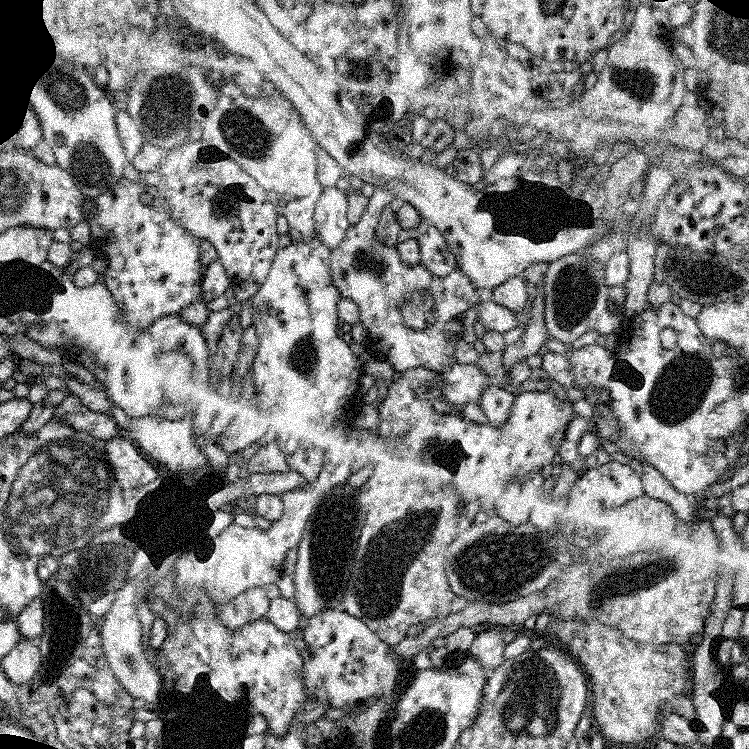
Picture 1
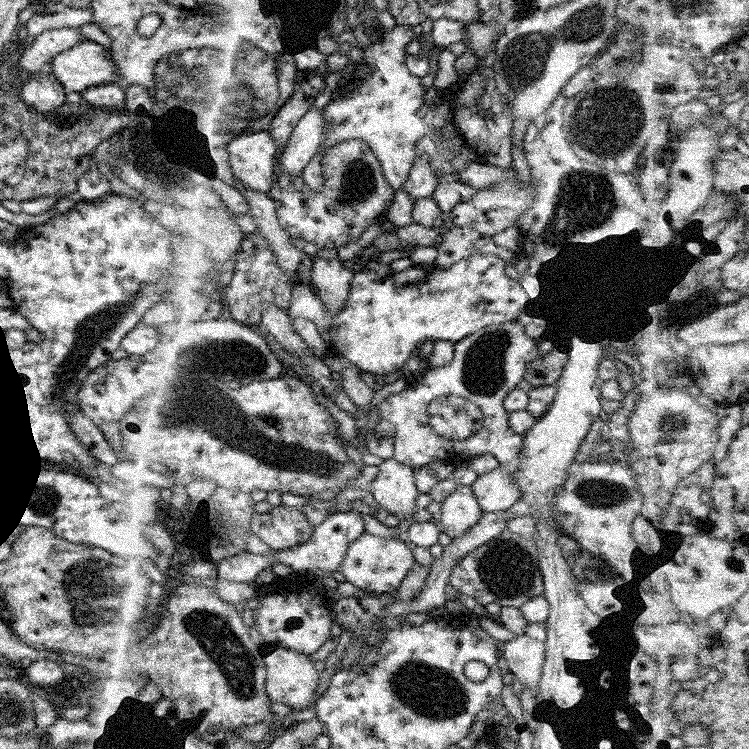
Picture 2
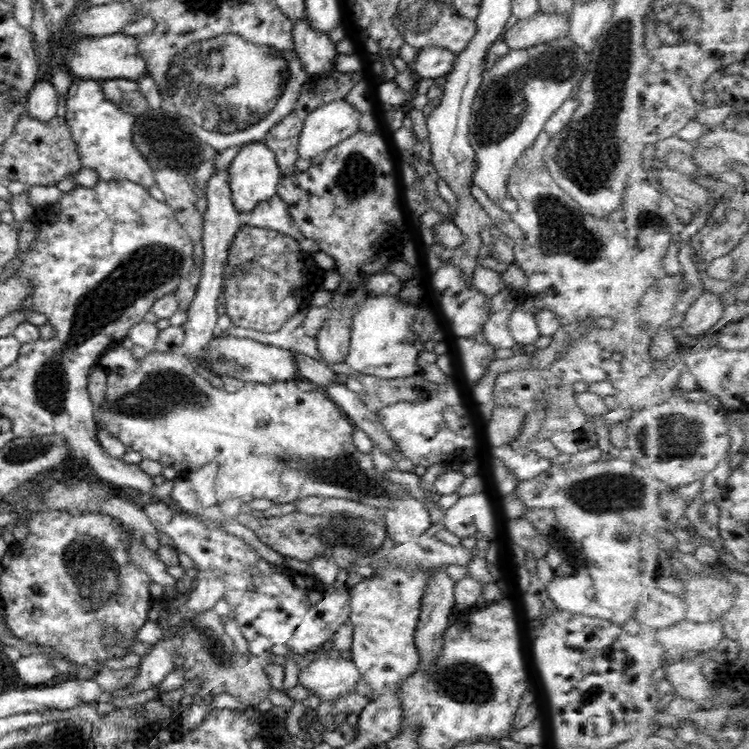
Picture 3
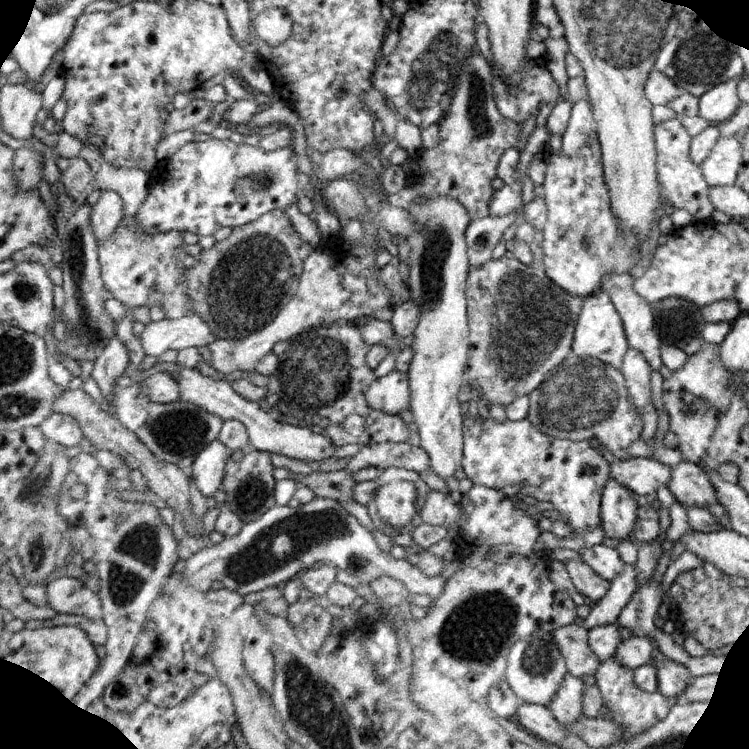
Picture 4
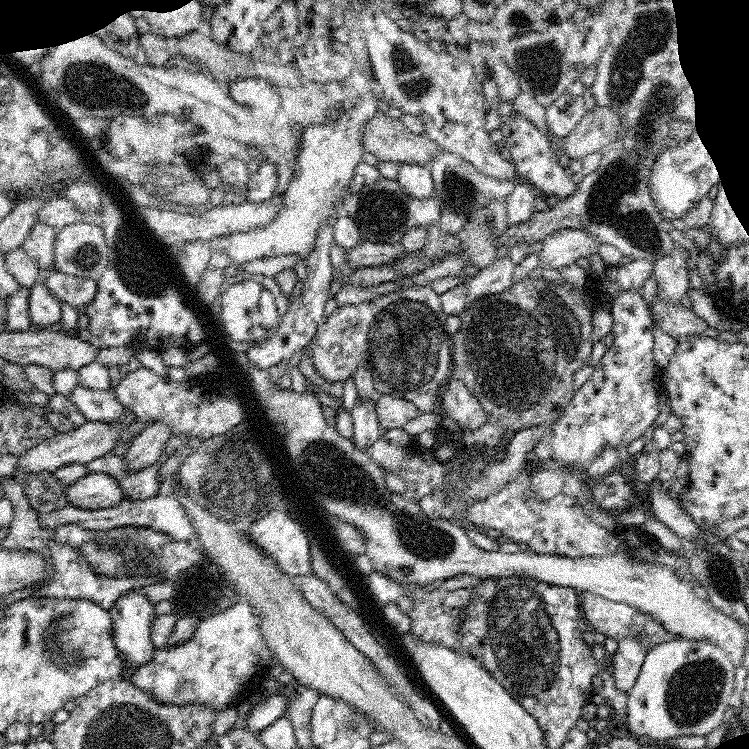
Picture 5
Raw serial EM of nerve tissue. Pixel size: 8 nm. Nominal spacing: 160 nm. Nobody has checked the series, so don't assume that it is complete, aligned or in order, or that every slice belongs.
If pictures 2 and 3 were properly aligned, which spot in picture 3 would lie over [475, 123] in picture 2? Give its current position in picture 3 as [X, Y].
[450, 154]

